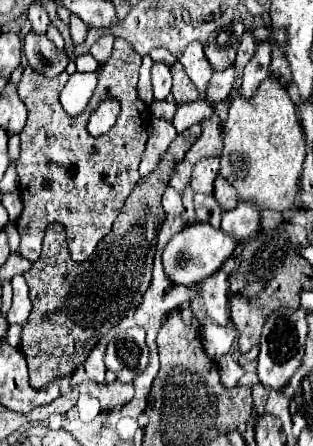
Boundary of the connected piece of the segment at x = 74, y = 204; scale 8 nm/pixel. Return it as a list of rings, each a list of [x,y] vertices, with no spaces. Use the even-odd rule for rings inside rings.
[[[124,38],[114,40],[110,58],[98,66],[98,84],[88,108],[76,118],[64,114],[58,94],[66,84],[66,72],[56,78],[42,78],[32,66],[26,66],[18,84],[18,94],[28,108],[28,122],[20,132],[20,156],[16,172],[20,178],[20,196],[24,210],[16,222],[20,232],[20,254],[30,262],[38,260],[42,236],[48,224],[62,224],[68,236],[72,260],[84,262],[92,256],[96,244],[110,232],[124,200],[140,180],[138,164],[146,148],[146,122],[138,116],[148,116],[146,104],[136,94],[138,70],[142,56]],[[110,96],[120,98],[122,112],[118,122],[102,136],[94,138],[86,130],[86,120],[96,106]]]

